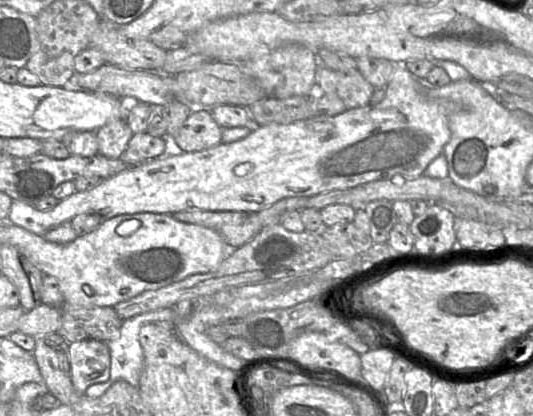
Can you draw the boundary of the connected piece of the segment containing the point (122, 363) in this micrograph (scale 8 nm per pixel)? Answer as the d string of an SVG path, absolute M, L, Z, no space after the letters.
M166 307L124 319L118 336L107 342L111 358L109 379L88 386L85 395L89 398L98 398L118 380L124 380L138 387L144 364L139 330L146 323L164 320L176 322L175 307Z

